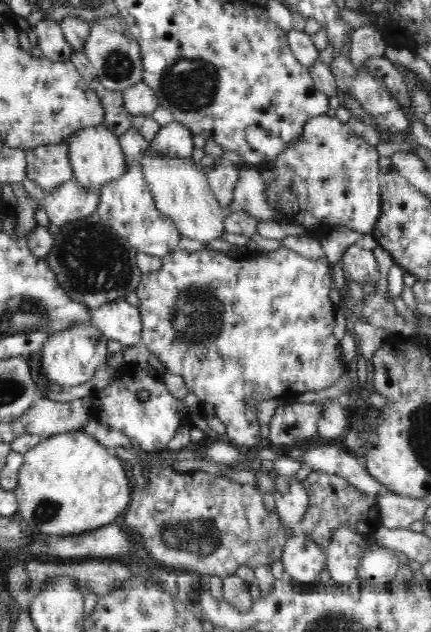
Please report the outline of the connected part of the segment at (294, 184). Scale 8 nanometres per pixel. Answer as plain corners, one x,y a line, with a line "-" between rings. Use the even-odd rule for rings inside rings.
327,114
310,117
304,124
302,137
296,143
290,143
276,159
264,161
258,167
266,184
266,200
276,210
276,219
272,221
302,225
306,237
312,237
309,233
322,231
322,227
326,225
346,226
363,234
371,233
383,205
379,159
376,148
366,143
361,135
356,135
348,123
344,124
336,116

